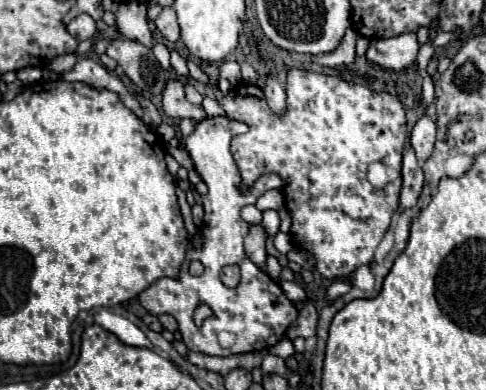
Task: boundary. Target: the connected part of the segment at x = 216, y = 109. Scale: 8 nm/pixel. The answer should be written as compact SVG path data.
M204 97L202 106L207 114L207 117L225 116L225 111L221 104L210 97Z

